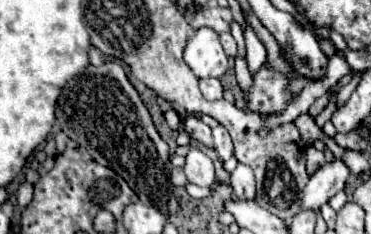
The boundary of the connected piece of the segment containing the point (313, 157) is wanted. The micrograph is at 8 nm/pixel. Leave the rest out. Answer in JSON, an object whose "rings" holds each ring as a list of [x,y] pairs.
{"rings":[[[312,146],[306,148],[306,170],[308,170],[308,174],[314,174],[324,162],[326,162],[326,158],[320,150],[316,150]]]}

